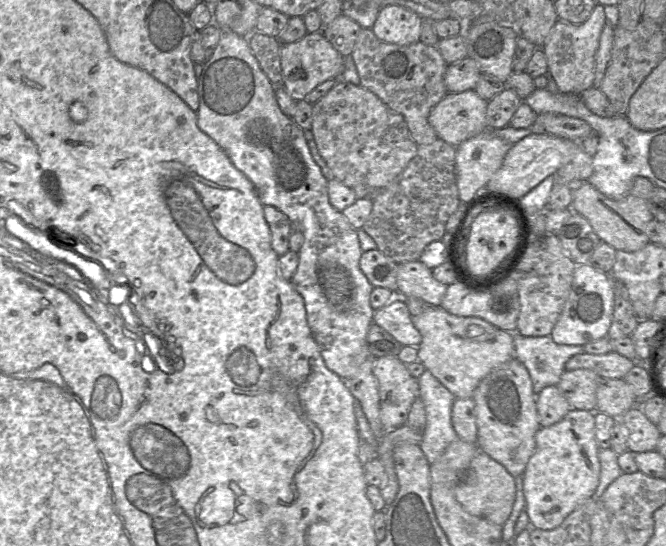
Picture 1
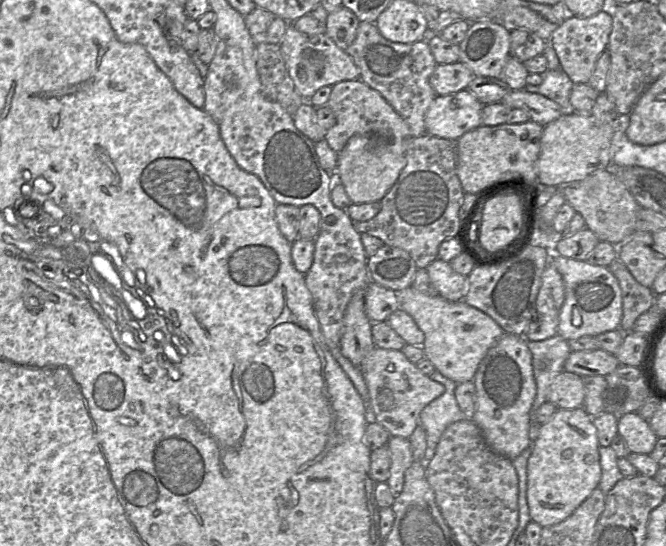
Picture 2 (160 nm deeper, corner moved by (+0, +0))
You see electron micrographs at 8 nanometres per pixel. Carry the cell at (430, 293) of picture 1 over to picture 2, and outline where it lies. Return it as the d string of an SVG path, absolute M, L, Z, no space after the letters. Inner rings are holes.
M435 259L425 270L437 295L450 302L462 301L468 292L468 279L455 272L448 262Z

